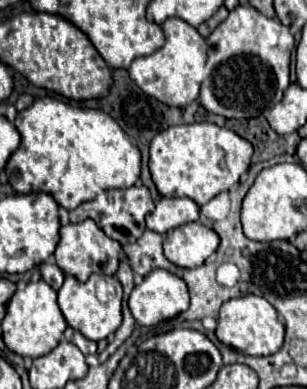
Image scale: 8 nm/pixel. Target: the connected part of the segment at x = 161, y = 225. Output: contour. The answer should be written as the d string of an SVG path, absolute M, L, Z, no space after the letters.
M188 197L160 199L156 203L156 209L146 217L146 225L150 231L164 235L170 229L198 221L198 215L200 215L200 207Z

